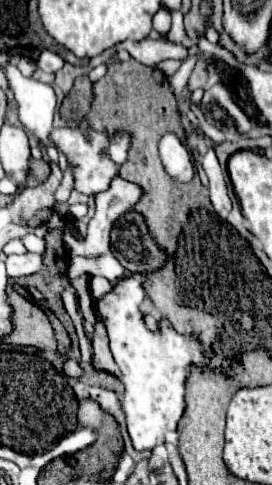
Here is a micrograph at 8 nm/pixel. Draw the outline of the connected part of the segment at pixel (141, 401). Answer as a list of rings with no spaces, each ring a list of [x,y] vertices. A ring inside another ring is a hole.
[[[132,275],[114,285],[96,307],[108,329],[110,349],[120,365],[120,381],[124,383],[124,397],[120,401],[126,415],[128,433],[134,449],[154,449],[164,441],[168,429],[176,429],[184,415],[184,395],[190,371],[200,365],[208,365],[208,357],[202,353],[202,343],[196,335],[178,333],[168,319],[158,319],[158,333],[150,331],[142,319],[140,303],[146,297],[142,287],[142,275]]]

